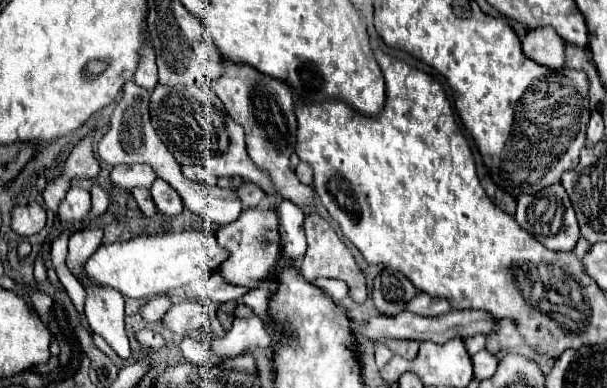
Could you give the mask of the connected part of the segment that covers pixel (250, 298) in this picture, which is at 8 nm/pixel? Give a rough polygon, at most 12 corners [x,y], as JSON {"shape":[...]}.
{"shape":[[254,288],[244,294],[242,302],[248,304],[270,328],[266,316],[268,290]]}

